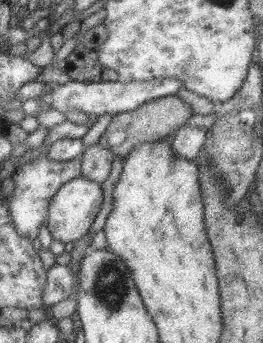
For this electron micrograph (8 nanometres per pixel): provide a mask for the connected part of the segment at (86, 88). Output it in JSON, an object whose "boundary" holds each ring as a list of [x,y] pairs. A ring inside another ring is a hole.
{"boundary":[[[162,78],[161,80],[152,79],[150,81],[134,80],[133,82],[116,81],[100,81],[82,82],[71,80],[65,84],[53,85],[45,98],[46,102],[51,103],[54,110],[68,113],[68,110],[82,110],[86,114],[94,113],[94,115],[114,114],[134,111],[139,105],[151,99],[162,98],[166,96],[176,96],[176,93],[182,89],[182,82],[178,78]]]}

